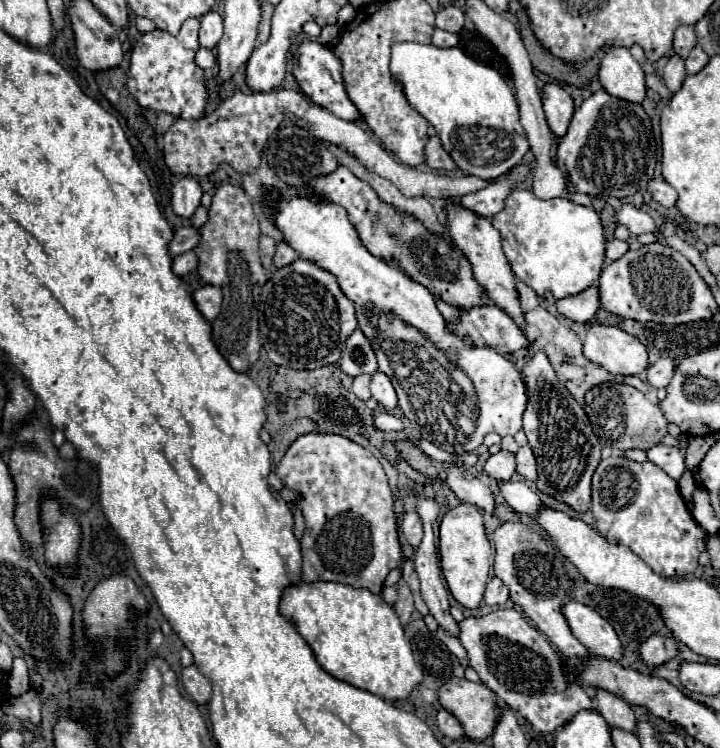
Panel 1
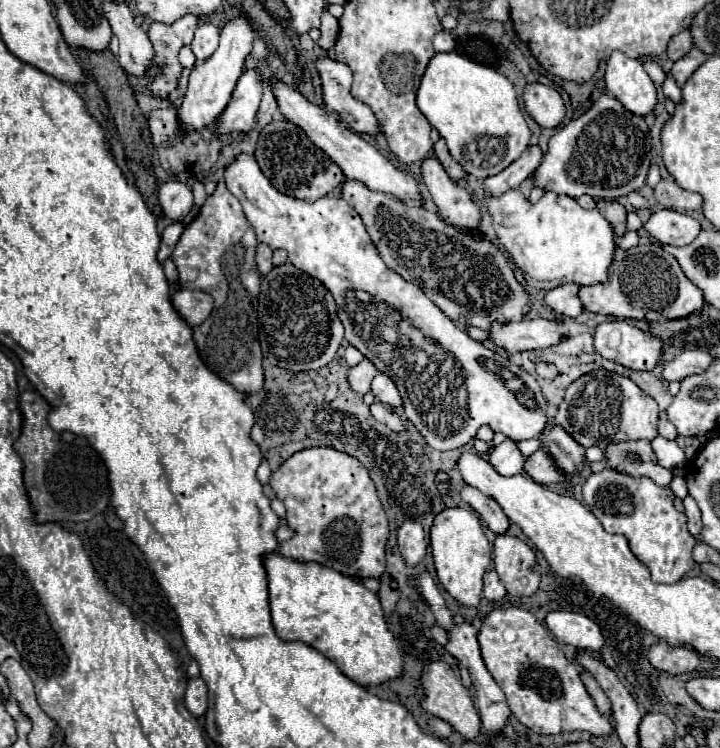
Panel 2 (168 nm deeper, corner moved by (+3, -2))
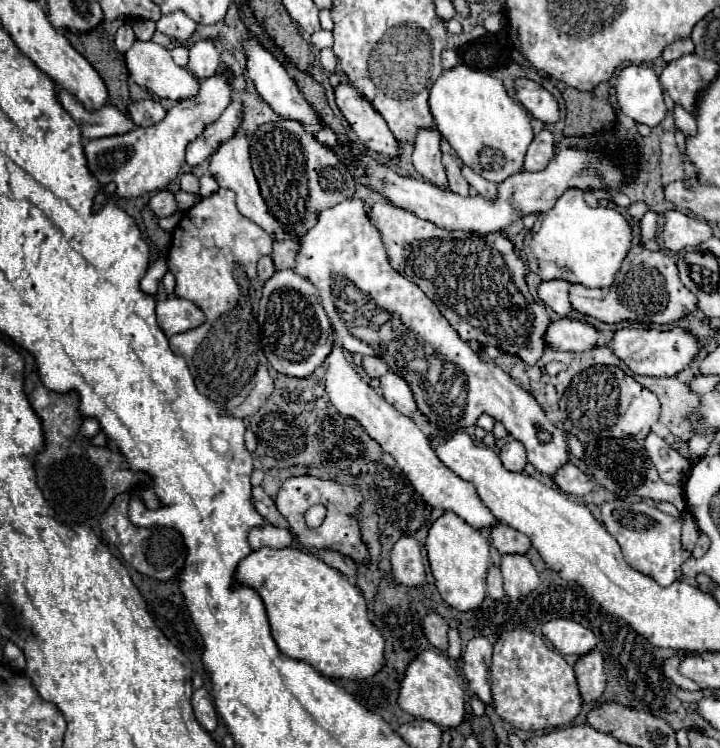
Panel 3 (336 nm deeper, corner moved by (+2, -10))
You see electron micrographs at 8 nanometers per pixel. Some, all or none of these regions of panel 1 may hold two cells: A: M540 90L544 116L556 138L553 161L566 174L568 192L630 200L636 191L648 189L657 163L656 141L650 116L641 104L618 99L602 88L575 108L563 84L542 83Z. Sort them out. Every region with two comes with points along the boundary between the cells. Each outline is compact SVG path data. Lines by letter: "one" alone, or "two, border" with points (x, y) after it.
A: two, border (575, 108), (567, 130), (561, 137), (556, 139)

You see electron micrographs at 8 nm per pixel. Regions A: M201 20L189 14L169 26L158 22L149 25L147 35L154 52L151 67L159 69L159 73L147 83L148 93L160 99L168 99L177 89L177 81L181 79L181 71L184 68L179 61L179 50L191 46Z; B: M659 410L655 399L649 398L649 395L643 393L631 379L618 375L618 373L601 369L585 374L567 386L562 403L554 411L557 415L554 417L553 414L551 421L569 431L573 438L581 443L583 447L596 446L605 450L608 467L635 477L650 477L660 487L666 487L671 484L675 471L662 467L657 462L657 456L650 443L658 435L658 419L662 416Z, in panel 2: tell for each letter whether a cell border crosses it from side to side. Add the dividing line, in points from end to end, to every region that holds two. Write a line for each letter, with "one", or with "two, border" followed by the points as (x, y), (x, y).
A: one
B: two, border (650, 441), (637, 439), (616, 442), (608, 444), (603, 449)

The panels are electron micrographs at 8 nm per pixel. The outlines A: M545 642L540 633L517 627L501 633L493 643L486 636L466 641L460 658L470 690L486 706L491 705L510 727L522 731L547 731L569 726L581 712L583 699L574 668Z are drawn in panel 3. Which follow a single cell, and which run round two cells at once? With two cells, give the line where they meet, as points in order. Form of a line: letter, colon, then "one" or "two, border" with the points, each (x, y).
A: two, border (494, 643), (492, 645), (492, 655), (488, 662), (491, 704)

